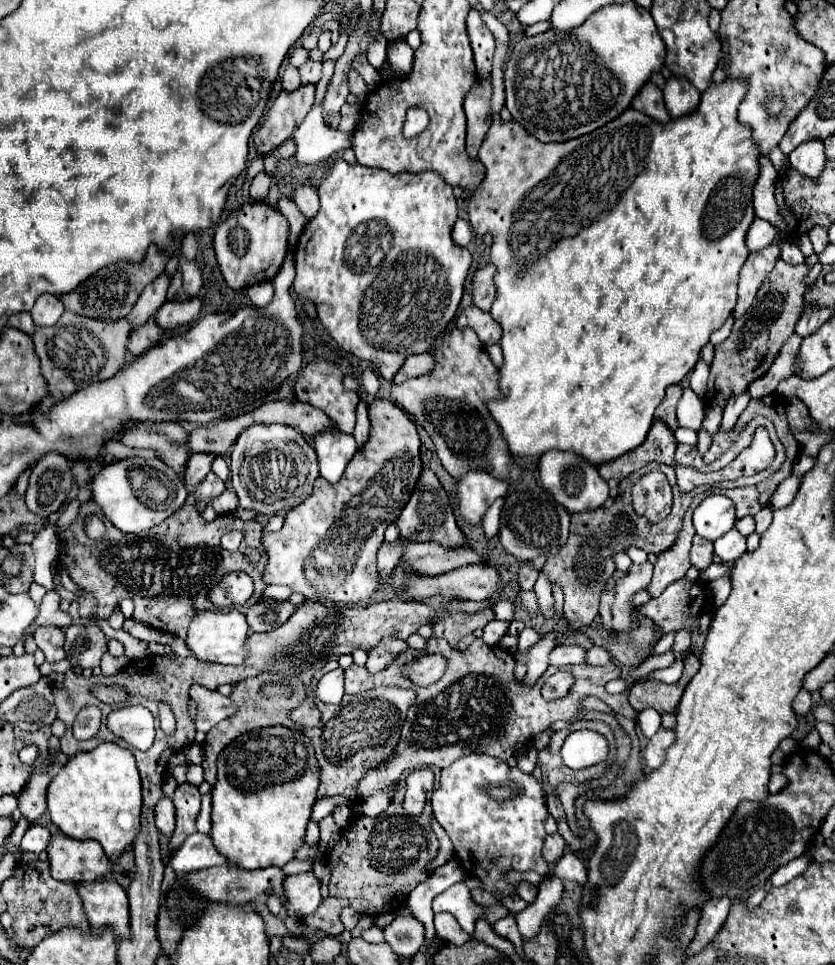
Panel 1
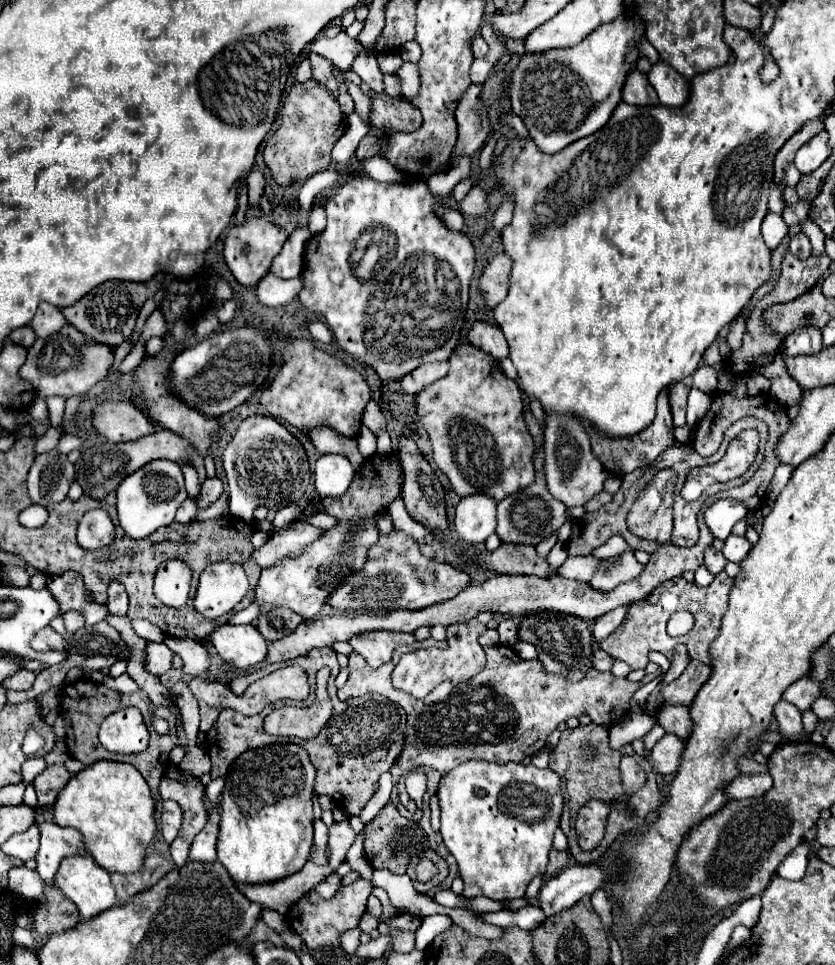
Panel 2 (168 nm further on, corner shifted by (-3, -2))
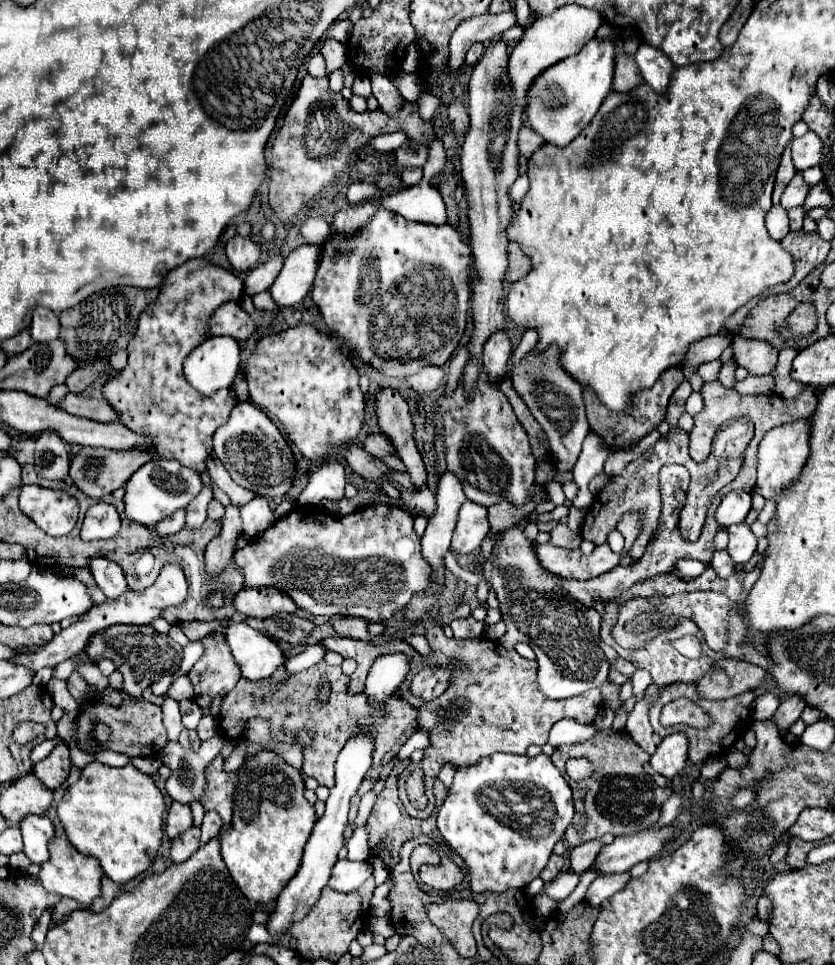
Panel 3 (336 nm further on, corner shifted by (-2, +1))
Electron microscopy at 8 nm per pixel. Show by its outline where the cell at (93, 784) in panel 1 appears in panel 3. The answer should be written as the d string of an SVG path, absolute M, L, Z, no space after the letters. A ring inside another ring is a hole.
M93 761L81 771L79 781L67 787L57 815L67 839L79 853L99 859L105 875L115 883L127 883L143 873L157 855L165 801L153 779L133 765L111 767Z

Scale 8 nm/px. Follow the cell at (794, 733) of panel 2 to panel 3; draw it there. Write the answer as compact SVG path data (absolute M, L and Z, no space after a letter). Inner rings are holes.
M763 693L753 701L753 719L773 719L775 711L779 707L779 699L773 693Z

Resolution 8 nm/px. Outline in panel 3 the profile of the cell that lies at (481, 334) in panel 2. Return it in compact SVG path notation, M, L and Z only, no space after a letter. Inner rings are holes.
M503 331L491 335L483 345L483 365L493 379L501 379L505 365L511 357L511 341Z

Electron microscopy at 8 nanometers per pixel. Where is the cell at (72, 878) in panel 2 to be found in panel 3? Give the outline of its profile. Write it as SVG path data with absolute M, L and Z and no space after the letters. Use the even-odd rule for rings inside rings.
M57 835L49 843L49 853L51 853L51 859L41 865L41 873L39 873L39 879L41 879L43 887L49 893L57 893L61 897L75 899L75 901L83 903L85 907L91 907L93 901L97 897L101 897L103 871L101 871L99 861L95 861L95 857L89 857L89 855L83 855L83 853L75 851L65 835Z

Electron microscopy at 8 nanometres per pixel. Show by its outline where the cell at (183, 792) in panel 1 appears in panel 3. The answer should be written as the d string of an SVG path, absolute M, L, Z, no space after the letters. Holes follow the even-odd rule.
M191 827L191 829L187 829L185 833L181 833L179 837L175 837L173 839L173 843L171 843L171 861L173 863L183 863L183 861L187 861L201 845L199 845L199 835L201 835L201 831L199 831L199 827Z

